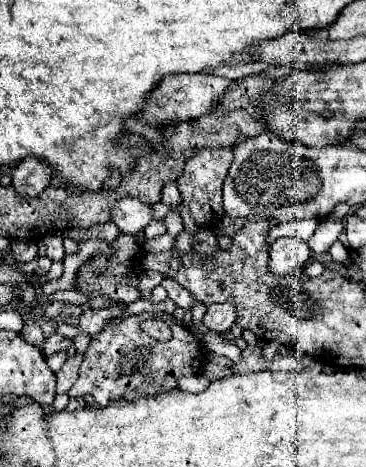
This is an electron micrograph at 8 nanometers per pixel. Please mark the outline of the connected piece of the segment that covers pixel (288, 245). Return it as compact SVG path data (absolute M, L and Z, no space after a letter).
M296 236L276 238L276 242L270 248L268 272L272 276L290 276L298 270L304 270L308 260L310 260L310 248L306 240Z

